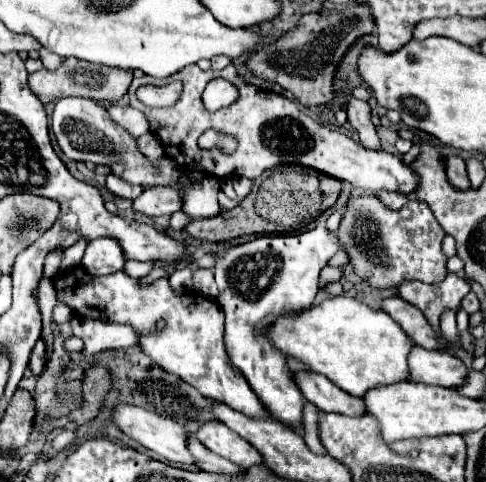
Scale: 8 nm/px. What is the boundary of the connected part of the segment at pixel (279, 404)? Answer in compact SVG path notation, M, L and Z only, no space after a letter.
M316 226L308 232L292 236L262 236L246 244L230 246L224 254L214 254L218 304L226 314L224 338L228 354L268 414L296 432L302 432L304 396L292 380L292 372L286 366L286 356L268 344L264 330L284 308L302 310L312 306L318 292L320 270L338 250L338 236L326 226Z

